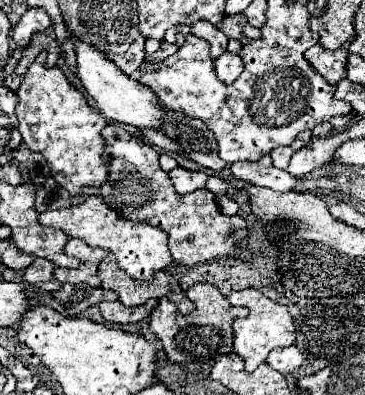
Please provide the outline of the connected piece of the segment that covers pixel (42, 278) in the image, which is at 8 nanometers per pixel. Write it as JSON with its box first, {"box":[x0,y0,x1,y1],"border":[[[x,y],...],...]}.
{"box":[24,258,62,292],"border":[[[36,258],[34,264],[24,270],[24,280],[34,284],[40,290],[56,292],[62,284],[54,278],[54,268],[56,268],[54,262],[50,262],[46,258]]]}

